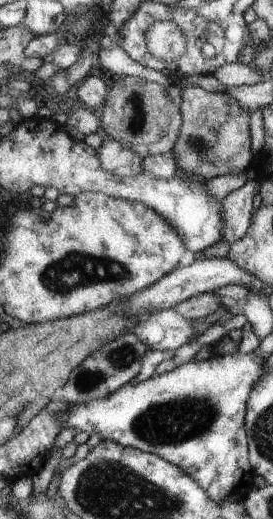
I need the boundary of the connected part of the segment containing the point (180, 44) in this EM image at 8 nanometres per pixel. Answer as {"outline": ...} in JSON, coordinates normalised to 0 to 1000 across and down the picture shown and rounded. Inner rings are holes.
{"outline":[[[568,40],[546,60],[531,60],[538,98],[568,114],[641,118],[678,106],[685,75],[634,40]]]}

